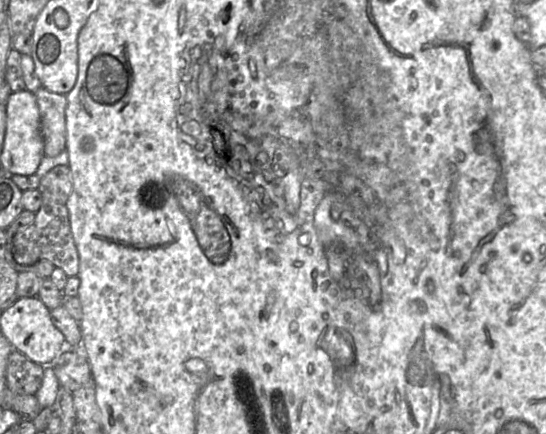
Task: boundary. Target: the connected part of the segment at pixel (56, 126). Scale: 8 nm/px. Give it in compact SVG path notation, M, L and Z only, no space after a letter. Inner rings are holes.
M44 87L33 93L40 112L44 156L55 157L66 150L66 95L53 93Z

